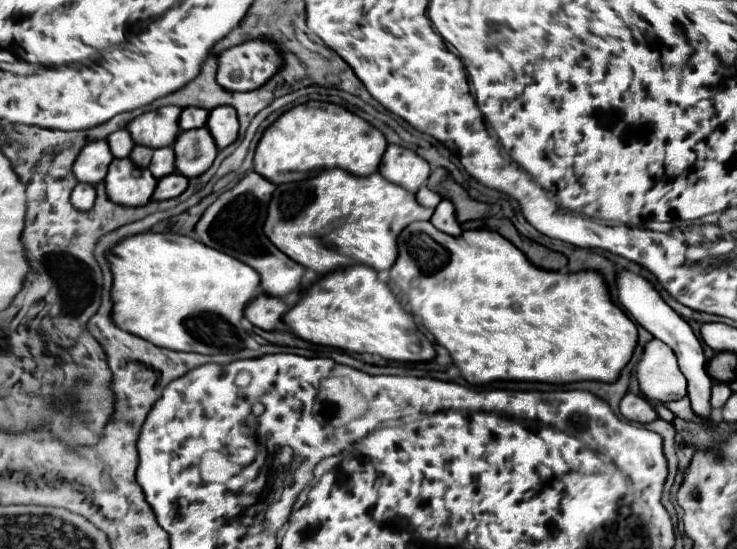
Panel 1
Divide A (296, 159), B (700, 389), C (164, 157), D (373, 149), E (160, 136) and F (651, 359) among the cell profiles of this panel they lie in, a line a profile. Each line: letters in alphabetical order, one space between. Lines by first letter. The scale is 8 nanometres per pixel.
A D
B
C
E
F

